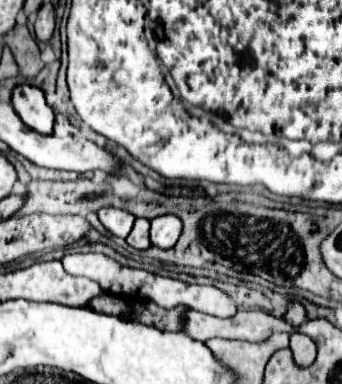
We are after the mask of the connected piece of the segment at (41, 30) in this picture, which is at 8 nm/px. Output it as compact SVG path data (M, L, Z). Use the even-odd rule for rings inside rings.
M45 2L43 8L37 12L37 20L35 20L35 34L39 42L49 42L51 36L55 32L55 12L51 2Z

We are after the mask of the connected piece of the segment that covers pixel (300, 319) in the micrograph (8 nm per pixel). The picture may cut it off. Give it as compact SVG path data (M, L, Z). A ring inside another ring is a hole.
M291 304L289 310L287 310L287 314L285 314L285 320L291 322L293 326L303 324L305 322L305 310L303 310L303 306L301 304Z

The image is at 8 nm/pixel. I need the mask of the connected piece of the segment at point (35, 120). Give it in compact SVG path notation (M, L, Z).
M21 84L13 90L13 108L19 118L39 134L53 134L55 112L45 102L45 96L39 88Z

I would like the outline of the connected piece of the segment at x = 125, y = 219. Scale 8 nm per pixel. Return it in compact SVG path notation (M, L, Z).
M101 208L97 212L101 224L113 234L113 236L119 236L119 238L125 238L131 228L133 228L133 222L135 222L135 216L121 210L121 208Z

